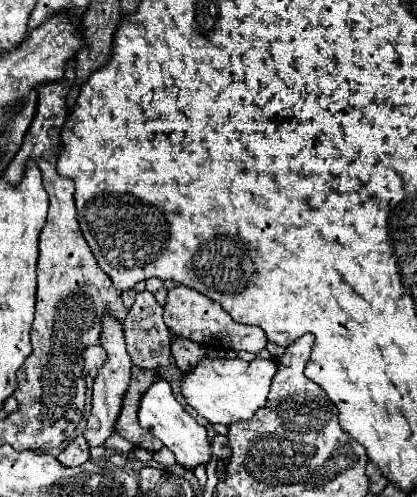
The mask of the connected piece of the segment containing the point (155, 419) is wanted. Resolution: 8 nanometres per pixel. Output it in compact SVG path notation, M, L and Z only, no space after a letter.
M164 378L158 380L158 382L154 382L150 386L150 390L142 396L140 410L138 410L138 420L140 420L140 426L144 430L148 430L158 440L162 440L164 446L174 452L176 462L180 466L184 466L186 470L194 472L196 466L206 466L212 460L212 450L210 450L210 440L208 440L206 428L202 424L198 424L196 418L192 414L188 414L176 402L176 398L172 396L170 384Z

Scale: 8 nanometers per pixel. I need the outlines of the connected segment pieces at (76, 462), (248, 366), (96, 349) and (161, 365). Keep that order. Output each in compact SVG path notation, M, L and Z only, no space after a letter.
M76 436L60 454L58 454L58 460L62 466L80 466L84 464L90 454L88 454L88 442L84 436Z
M240 358L226 360L202 360L192 372L184 376L182 394L186 404L192 406L200 416L204 416L210 424L234 424L238 420L252 420L256 410L266 406L266 396L270 390L270 382L278 372L278 364L274 360L252 360L244 362Z
M90 346L84 350L84 370L100 368L106 362L106 350L102 346Z
M140 292L136 294L136 302L132 304L126 322L124 322L124 338L128 354L134 366L146 370L164 370L170 360L170 332L162 320L162 306L158 306L154 294Z

